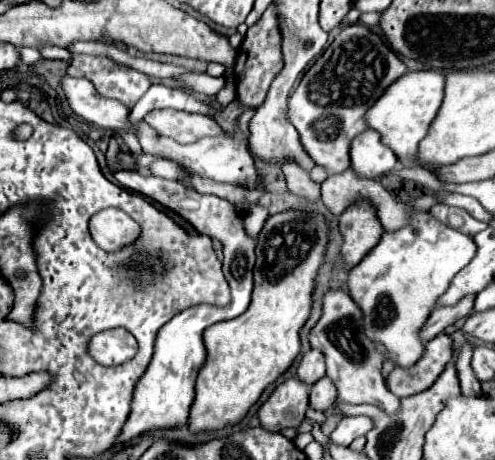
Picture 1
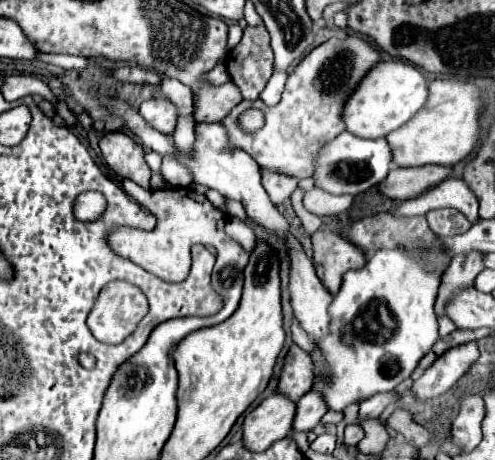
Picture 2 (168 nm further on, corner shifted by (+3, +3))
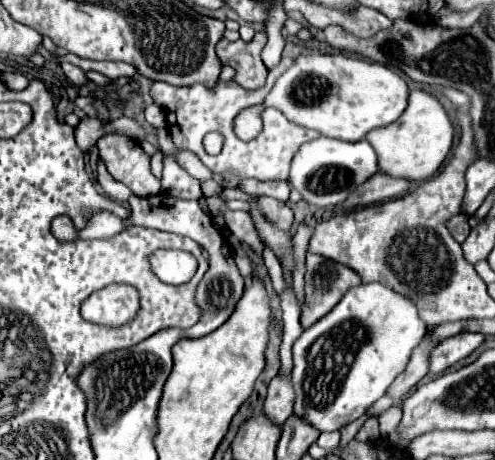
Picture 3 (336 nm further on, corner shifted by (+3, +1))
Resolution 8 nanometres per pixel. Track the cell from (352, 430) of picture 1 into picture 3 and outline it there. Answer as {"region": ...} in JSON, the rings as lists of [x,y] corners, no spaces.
{"region":[[[427,331],[423,341],[419,343],[419,347],[415,349],[415,353],[411,355],[405,371],[397,377],[397,381],[391,385],[389,389],[389,395],[399,401],[407,395],[409,389],[413,389],[427,373],[429,373],[429,357],[431,357],[431,351],[439,345],[439,341],[435,341],[435,337],[431,337],[433,331]]]}

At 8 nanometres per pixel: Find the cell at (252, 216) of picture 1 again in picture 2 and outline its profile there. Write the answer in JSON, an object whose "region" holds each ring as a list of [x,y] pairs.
{"region":[[[231,217],[227,221],[227,225],[225,225],[225,231],[227,231],[227,235],[231,235],[231,239],[241,241],[241,245],[247,251],[251,251],[255,247],[255,231],[253,231],[253,227],[247,221]]]}

